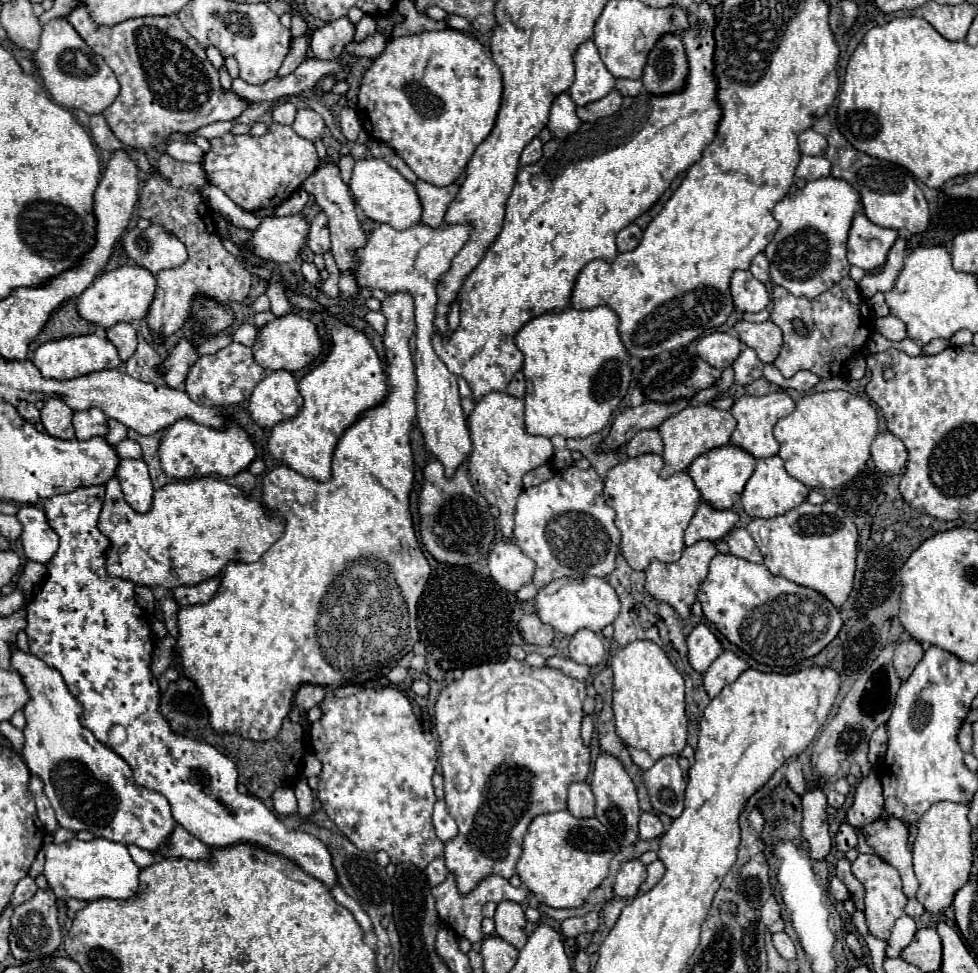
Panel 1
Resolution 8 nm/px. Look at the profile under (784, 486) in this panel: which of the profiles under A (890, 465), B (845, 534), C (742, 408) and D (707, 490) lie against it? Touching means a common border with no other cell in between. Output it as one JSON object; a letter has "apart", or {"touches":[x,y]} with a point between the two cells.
{"A":"apart","B":{"touches":[780,514]},"C":{"touches":[767,456]},"D":{"touches":[747,481]}}

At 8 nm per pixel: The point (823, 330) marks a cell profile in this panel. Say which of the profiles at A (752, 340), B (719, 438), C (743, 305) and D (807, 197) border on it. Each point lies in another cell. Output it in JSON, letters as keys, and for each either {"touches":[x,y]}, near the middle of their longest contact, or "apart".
{"A":{"touches":[782,338]},"B":"apart","C":{"touches":[770,298]},"D":{"touches":[805,297]}}

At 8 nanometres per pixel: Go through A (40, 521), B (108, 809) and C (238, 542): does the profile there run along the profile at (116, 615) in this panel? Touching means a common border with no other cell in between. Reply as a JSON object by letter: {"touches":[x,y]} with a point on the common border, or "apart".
{"A":{"touches":[53,530]},"B":{"touches":[72,695]},"C":{"touches":[109,543]}}

